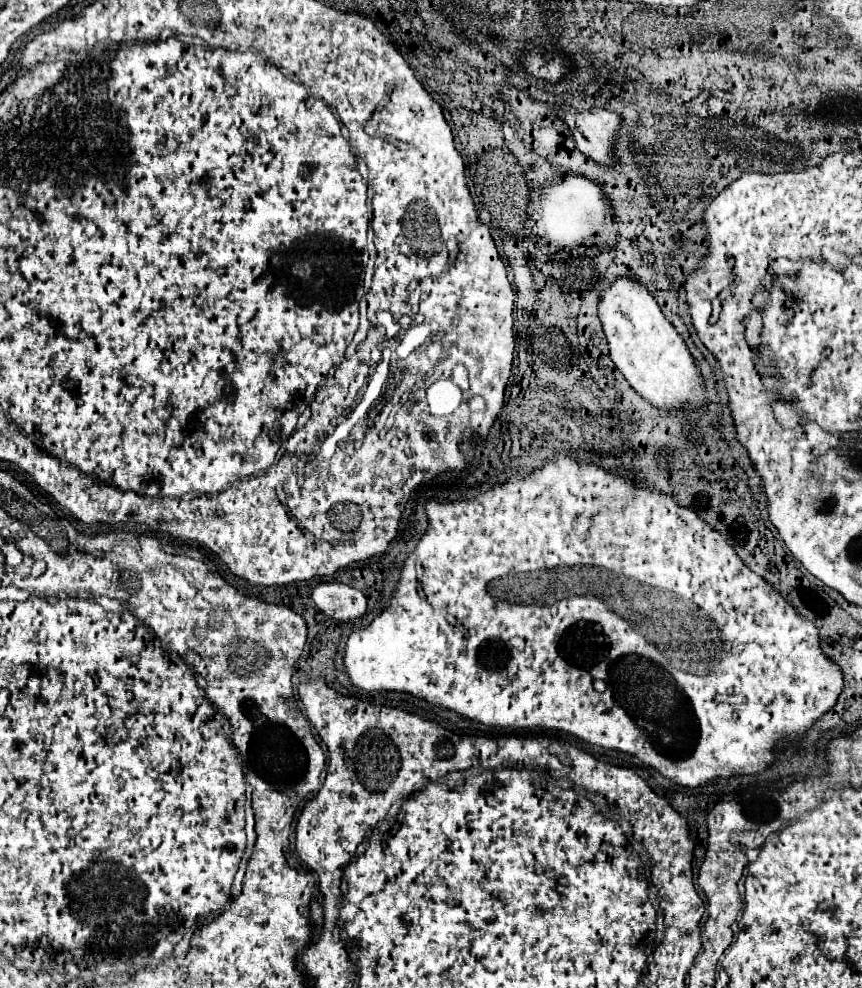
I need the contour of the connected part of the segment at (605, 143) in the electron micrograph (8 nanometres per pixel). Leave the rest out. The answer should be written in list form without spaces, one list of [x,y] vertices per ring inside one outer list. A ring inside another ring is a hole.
[[[559,108],[561,120],[571,128],[577,148],[599,162],[601,166],[613,164],[613,138],[619,130],[621,118],[603,108],[577,112],[575,108]]]

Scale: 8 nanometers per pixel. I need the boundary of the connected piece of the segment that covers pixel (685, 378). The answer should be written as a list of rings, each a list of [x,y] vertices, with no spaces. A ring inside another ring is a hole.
[[[629,272],[615,276],[599,296],[597,314],[609,342],[611,360],[645,400],[653,406],[669,408],[689,404],[699,410],[703,406],[705,386],[701,386],[701,376],[697,374],[697,366],[693,366],[691,352],[637,276]]]

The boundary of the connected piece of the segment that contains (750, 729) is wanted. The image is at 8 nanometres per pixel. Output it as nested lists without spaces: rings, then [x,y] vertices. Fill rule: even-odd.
[[[561,450],[547,458],[541,468],[527,474],[513,472],[503,484],[471,500],[447,502],[431,498],[425,502],[425,514],[429,526],[403,562],[399,582],[387,608],[383,608],[367,628],[355,630],[347,638],[344,672],[357,688],[367,692],[407,692],[429,704],[447,708],[463,720],[493,728],[557,728],[589,744],[637,756],[643,764],[683,788],[699,788],[719,778],[759,774],[775,762],[781,750],[803,750],[801,740],[811,726],[835,706],[843,690],[841,668],[821,650],[817,626],[811,620],[803,622],[793,604],[767,580],[751,572],[715,528],[691,508],[677,504],[673,496],[639,486],[635,480],[613,474],[599,464],[579,462],[571,452]],[[595,680],[609,680],[607,690],[597,692],[593,688]]]

